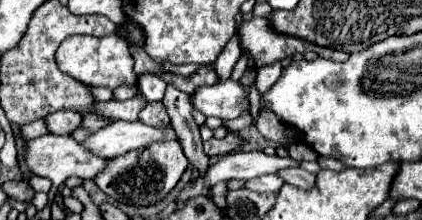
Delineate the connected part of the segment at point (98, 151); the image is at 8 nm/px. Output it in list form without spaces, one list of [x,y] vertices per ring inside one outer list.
[[[114,121],[102,127],[102,131],[96,131],[96,135],[86,137],[82,145],[86,145],[86,151],[90,151],[92,155],[102,155],[102,159],[112,159],[124,155],[126,151],[142,149],[152,141],[166,141],[166,139],[174,139],[172,127],[154,129],[140,121],[136,123]]]

